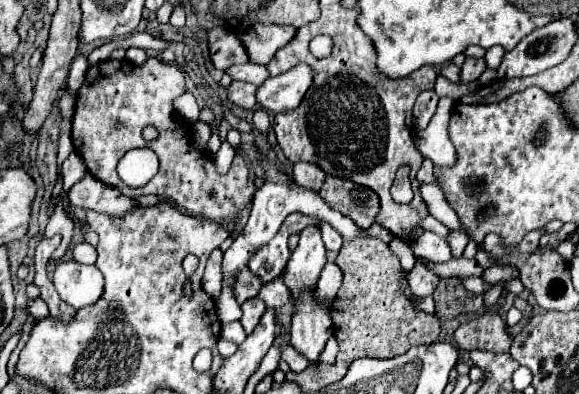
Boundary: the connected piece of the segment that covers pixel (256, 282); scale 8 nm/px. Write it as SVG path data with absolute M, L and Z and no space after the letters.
M243 268L243 272L239 272L237 276L237 282L235 282L235 296L237 296L237 302L243 304L245 300L249 298L255 298L261 288L263 288L263 280L259 276L255 276L249 268Z

